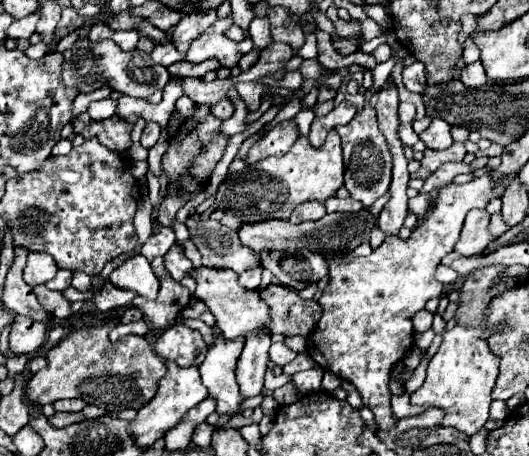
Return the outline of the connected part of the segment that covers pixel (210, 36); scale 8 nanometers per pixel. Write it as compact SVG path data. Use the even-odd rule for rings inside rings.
M232 17L218 19L214 25L210 25L204 35L200 35L188 49L186 59L190 63L202 63L210 57L216 57L224 67L234 67L240 61L238 43L230 41L224 33L232 25Z

